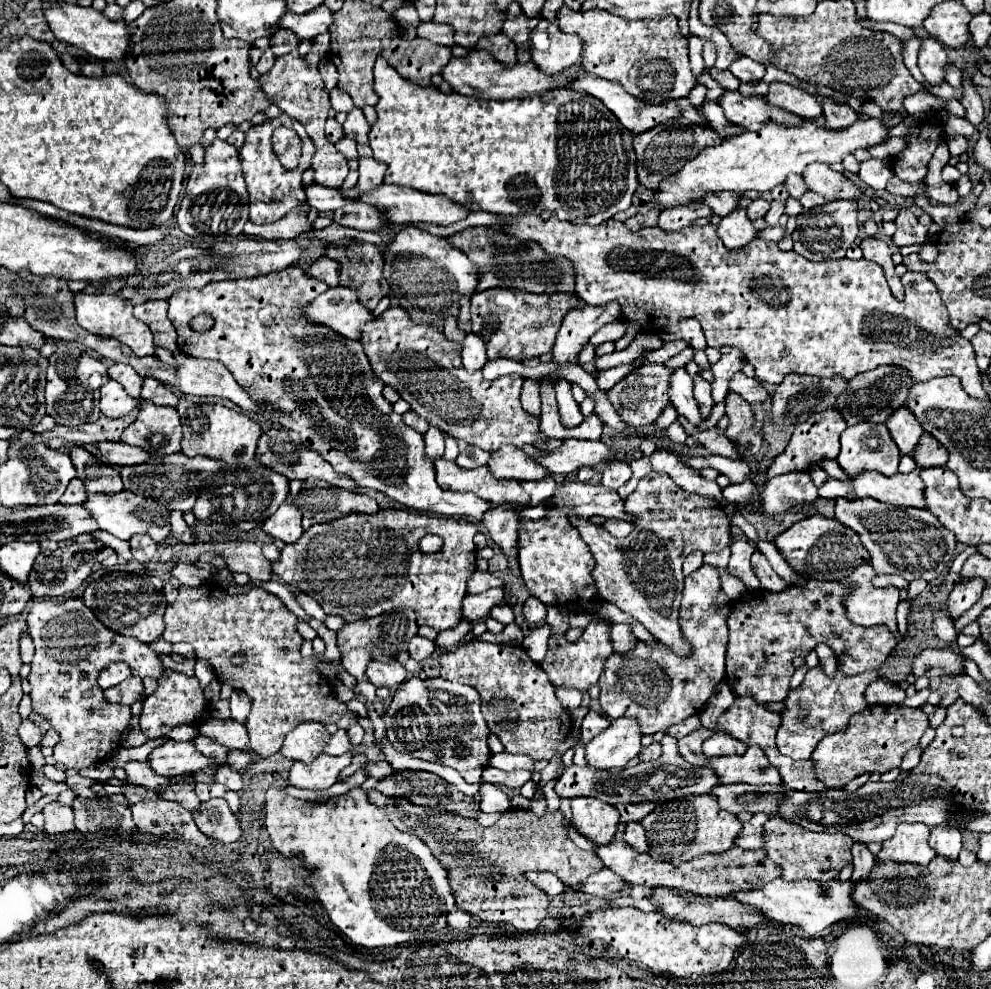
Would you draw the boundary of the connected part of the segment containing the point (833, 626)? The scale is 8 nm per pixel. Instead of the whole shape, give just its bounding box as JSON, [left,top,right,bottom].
[727,580,903,702]

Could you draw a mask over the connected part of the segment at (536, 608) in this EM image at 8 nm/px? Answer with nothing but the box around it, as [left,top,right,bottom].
[523,596,545,624]

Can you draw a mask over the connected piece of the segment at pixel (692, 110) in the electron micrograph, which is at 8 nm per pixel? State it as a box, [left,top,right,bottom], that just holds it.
[571,74,711,134]

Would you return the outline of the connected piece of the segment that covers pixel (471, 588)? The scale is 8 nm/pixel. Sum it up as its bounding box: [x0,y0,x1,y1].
[467,572,503,594]

